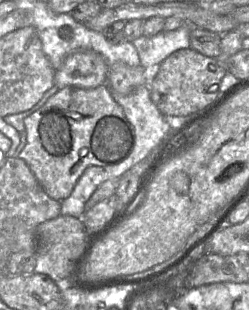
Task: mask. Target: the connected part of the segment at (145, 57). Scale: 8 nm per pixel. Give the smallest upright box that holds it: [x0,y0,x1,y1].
[131,24,192,71]

